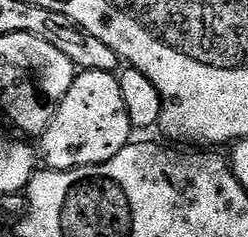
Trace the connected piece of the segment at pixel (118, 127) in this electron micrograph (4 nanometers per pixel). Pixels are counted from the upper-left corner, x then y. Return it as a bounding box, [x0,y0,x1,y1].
[38,69,134,169]

